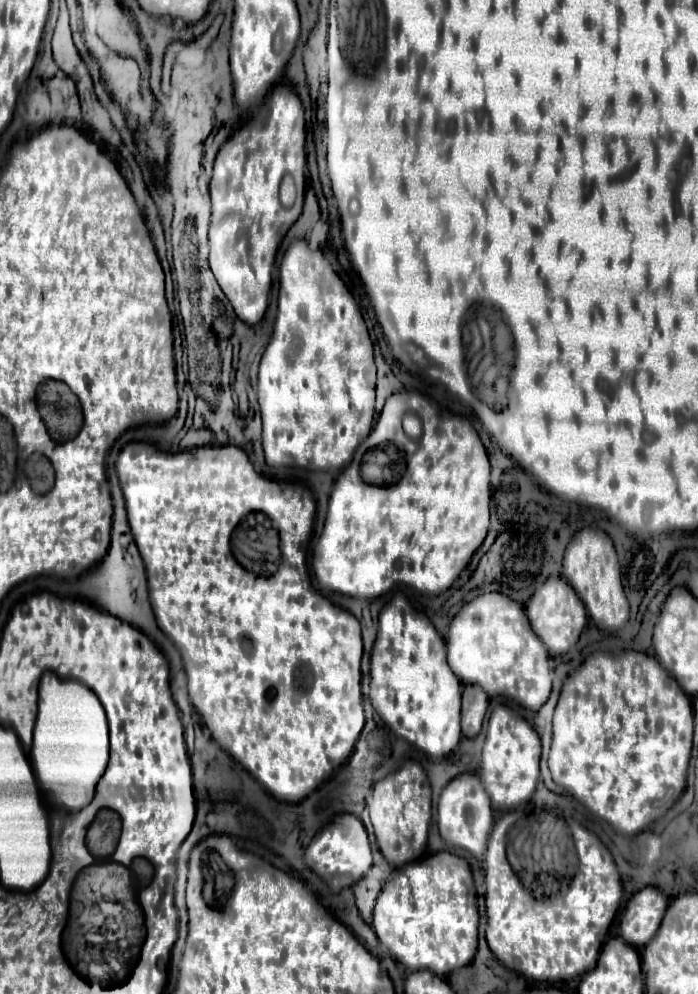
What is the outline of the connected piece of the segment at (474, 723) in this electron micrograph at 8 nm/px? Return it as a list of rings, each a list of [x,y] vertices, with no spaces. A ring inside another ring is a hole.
[[[477,686],[463,688],[463,706],[461,706],[461,732],[467,738],[475,738],[481,732],[481,724],[487,712],[487,694],[477,690]]]

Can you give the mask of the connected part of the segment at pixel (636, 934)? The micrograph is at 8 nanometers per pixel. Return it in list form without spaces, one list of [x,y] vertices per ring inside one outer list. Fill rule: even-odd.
[[[653,886],[637,892],[621,916],[621,938],[633,948],[643,948],[657,934],[667,904],[667,896]]]

